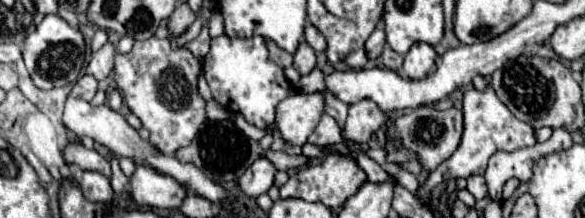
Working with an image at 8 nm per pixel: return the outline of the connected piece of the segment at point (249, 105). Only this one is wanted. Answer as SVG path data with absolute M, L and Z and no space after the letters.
M223 34L213 38L211 50L203 58L203 68L213 100L225 110L241 114L249 124L261 130L275 122L277 104L293 92L289 80L283 74L283 68L269 58L267 44L261 36L229 38Z

